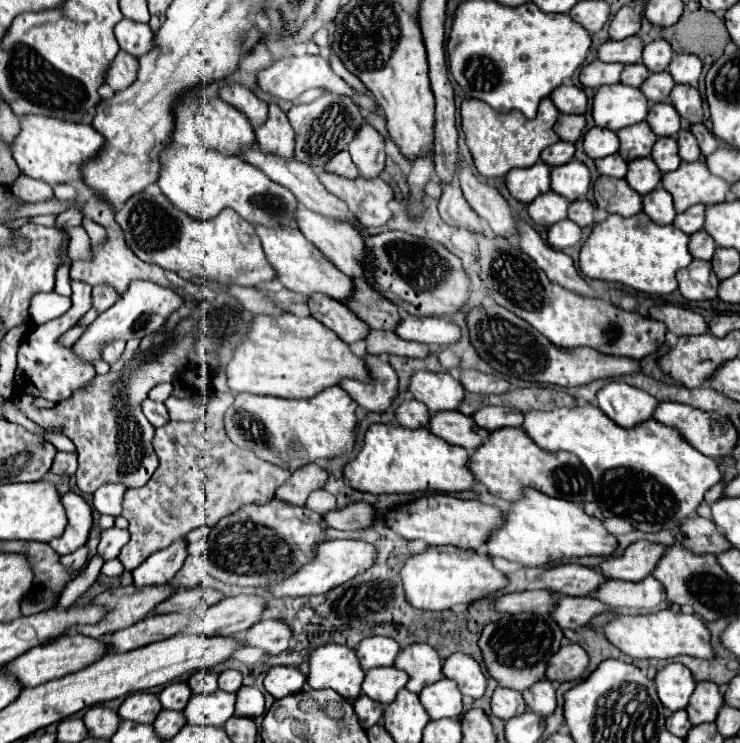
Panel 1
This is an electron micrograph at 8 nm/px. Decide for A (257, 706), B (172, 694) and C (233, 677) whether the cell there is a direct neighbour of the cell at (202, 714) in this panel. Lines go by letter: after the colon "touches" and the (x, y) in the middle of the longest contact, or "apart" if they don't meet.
A: touches (234, 705)
B: touches (187, 702)
C: touches (226, 691)

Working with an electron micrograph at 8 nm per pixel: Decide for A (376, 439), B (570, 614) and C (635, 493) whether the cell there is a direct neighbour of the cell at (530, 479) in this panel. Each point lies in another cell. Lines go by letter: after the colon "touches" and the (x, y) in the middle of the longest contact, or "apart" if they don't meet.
A: touches (470, 469)
B: apart
C: touches (563, 450)

